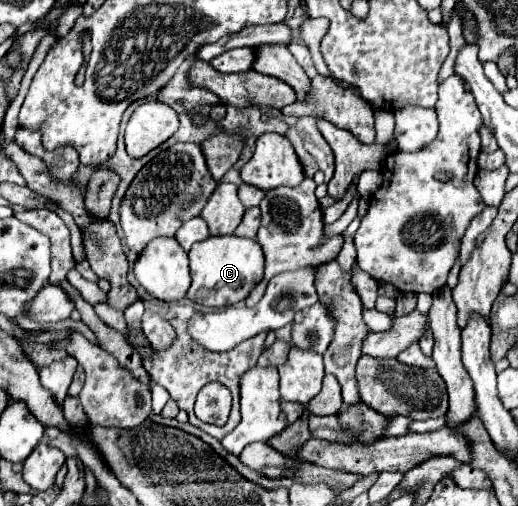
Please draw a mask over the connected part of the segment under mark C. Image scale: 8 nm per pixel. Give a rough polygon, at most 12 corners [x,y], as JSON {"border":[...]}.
{"border":[[209,236],[189,250],[187,298],[243,302],[263,278],[257,240]]}

